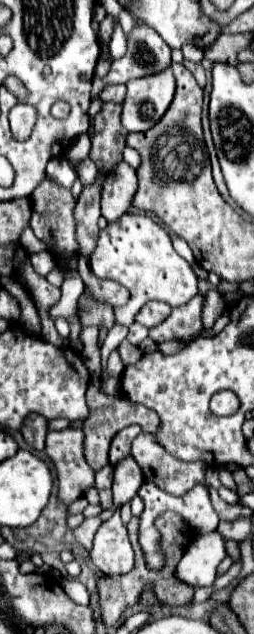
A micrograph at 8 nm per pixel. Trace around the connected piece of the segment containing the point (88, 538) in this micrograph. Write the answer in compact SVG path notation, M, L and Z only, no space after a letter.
M88 517L88 519L84 519L84 523L74 529L76 541L90 551L90 549L92 549L94 535L96 535L96 531L98 531L100 525L102 525L102 519L100 519L100 517Z

